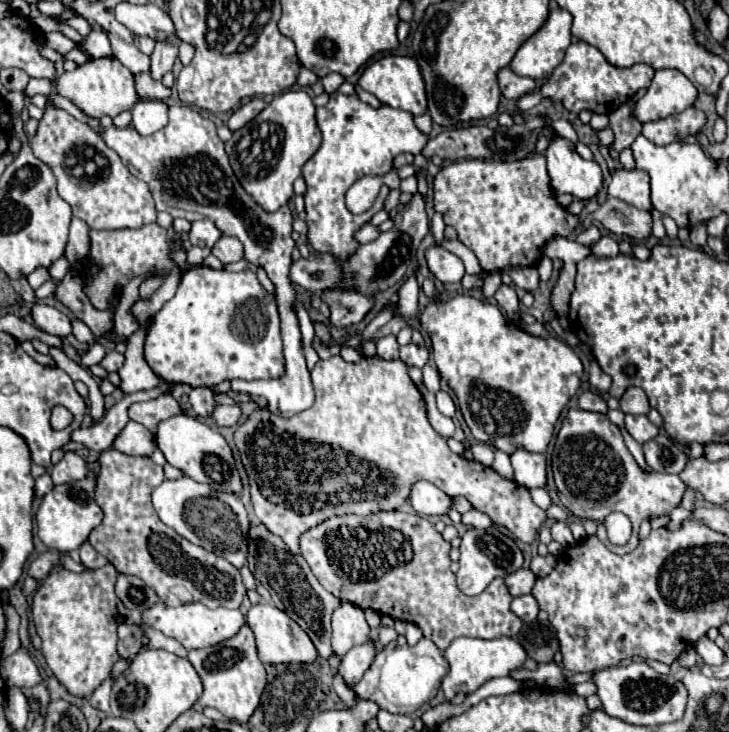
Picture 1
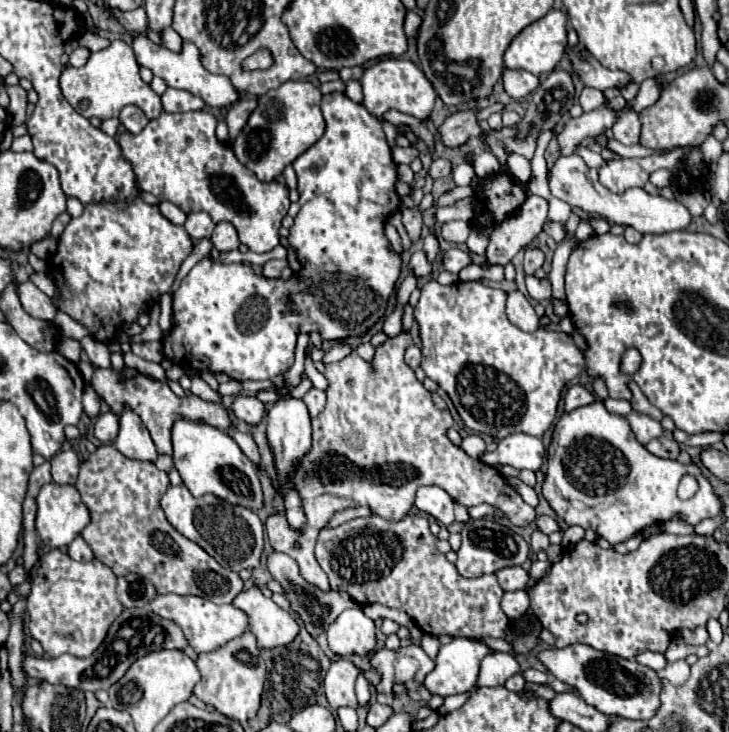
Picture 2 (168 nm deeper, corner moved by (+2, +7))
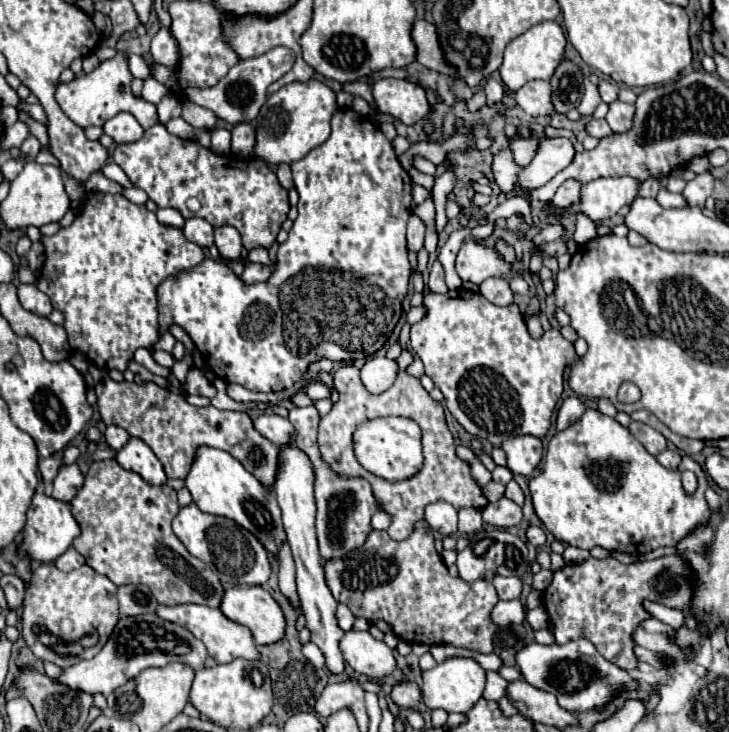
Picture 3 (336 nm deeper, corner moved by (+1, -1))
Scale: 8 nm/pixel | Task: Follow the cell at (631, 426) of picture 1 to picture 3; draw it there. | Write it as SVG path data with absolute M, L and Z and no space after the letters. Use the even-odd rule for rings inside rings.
M631 422L631 424L629 424L629 430L631 430L631 434L643 444L643 448L645 448L649 454L653 454L653 456L657 456L659 452L663 452L663 450L667 448L665 436L663 436L661 432L657 432L657 430L653 430L651 426L643 424L643 422Z

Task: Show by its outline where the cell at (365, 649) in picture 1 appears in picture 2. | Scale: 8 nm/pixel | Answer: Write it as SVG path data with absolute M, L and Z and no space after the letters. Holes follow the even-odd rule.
M336 660L326 678L324 678L324 690L326 690L326 700L330 706L336 710L340 706L350 706L358 708L356 694L354 694L354 682L358 678L358 668L350 660Z

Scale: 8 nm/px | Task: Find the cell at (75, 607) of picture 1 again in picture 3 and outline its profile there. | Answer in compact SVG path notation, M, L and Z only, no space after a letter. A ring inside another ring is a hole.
M49 562L49 564L39 564L33 570L33 576L23 600L21 636L25 638L27 646L39 660L49 660L61 668L67 668L77 664L79 660L93 658L109 640L117 620L119 620L117 586L107 576L97 574L91 566L85 564L77 570L63 572L53 562ZM89 634L97 636L95 646L83 648L79 654L63 652L67 644L73 644L79 638Z

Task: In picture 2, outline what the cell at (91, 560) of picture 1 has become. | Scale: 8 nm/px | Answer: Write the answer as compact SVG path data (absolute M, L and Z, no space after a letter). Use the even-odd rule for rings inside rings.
M76 536L76 538L72 540L72 544L68 546L68 556L70 556L72 560L92 560L92 558L94 558L92 550L86 546L86 542L82 540L82 536Z

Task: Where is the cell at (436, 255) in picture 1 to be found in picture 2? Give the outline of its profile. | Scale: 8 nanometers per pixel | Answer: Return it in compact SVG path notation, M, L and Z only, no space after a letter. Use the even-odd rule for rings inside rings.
M452 248L452 250L448 250L446 254L444 254L444 268L448 270L448 272L454 272L454 274L458 274L464 266L468 266L470 264L470 254L468 252L464 252L464 250L460 250L460 248Z

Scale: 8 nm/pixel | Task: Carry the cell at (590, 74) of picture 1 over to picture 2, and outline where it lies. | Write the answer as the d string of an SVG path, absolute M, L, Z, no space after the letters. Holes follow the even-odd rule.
M568 48L572 64L576 68L576 72L580 74L584 86L596 88L596 90L606 90L606 88L624 88L630 82L630 74L622 72L622 70L608 70L604 68L594 56L590 56L588 50L582 50L582 54L576 54Z

